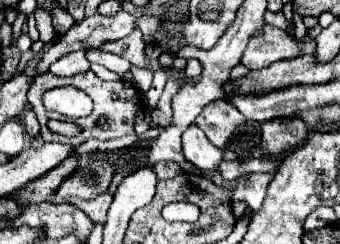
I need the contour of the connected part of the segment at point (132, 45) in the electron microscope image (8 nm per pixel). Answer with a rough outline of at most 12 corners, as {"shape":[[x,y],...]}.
{"shape":[[136,29],[130,37],[110,41],[100,49],[118,53],[138,67],[158,69],[144,59],[144,39]]}

